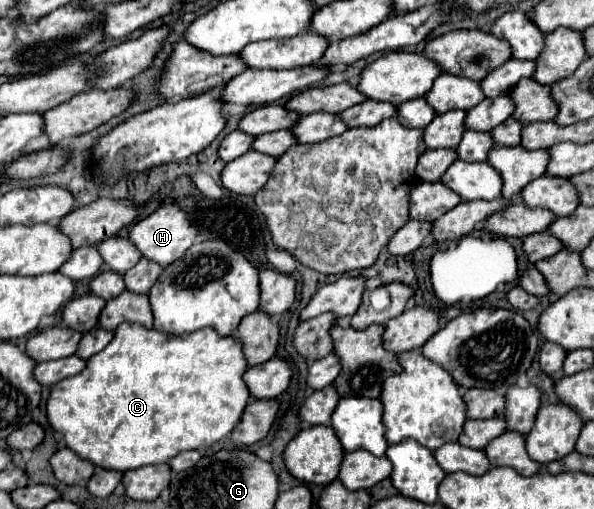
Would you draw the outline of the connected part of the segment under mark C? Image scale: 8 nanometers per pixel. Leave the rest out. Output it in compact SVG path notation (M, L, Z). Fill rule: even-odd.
M122 323L116 329L114 339L110 341L110 345L106 345L106 349L102 349L100 353L96 353L94 357L88 359L88 365L82 373L72 375L62 379L60 383L56 383L50 391L50 399L48 399L48 419L54 431L64 433L66 437L66 447L74 449L80 457L90 459L96 467L102 469L118 469L118 471L128 471L128 469L138 469L142 465L156 465L156 463L168 463L172 457L176 457L182 451L188 449L204 449L214 445L216 441L220 441L222 437L230 435L232 429L240 423L240 417L246 409L246 403L250 399L250 391L242 379L244 371L248 369L246 357L242 353L242 341L238 341L238 337L224 337L220 335L214 327L204 327L198 329L198 333L182 333L182 337L178 335L168 335L156 329L146 329L142 325L134 325L134 323Z

